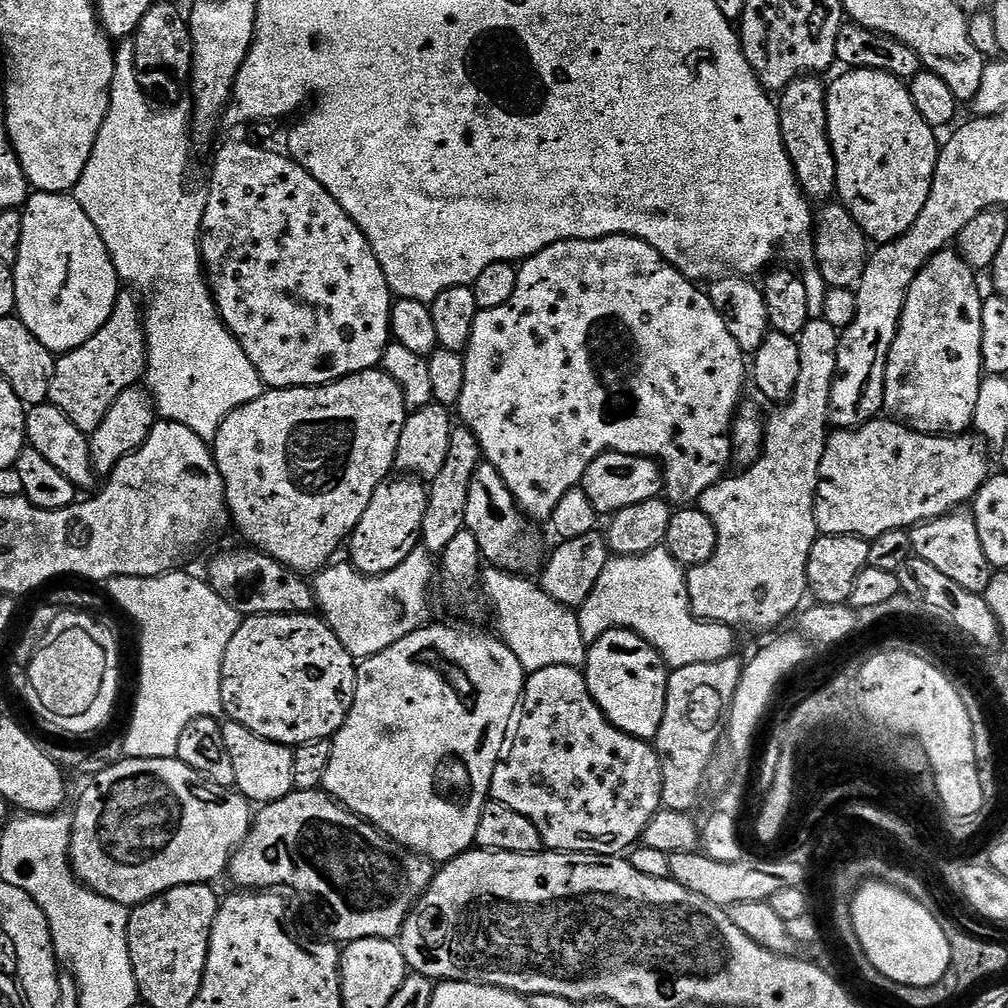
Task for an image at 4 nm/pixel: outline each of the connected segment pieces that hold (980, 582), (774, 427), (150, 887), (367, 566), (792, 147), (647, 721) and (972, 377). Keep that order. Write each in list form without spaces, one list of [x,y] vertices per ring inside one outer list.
[[[968,510],[949,512],[937,520],[929,520],[911,529],[912,550],[917,557],[925,559],[939,573],[946,574],[966,590],[983,594],[992,581],[994,569],[982,550],[982,538],[978,538],[976,518]]]
[[[812,318],[808,325],[802,330],[798,337],[800,353],[802,354],[802,370],[798,370],[798,382],[794,386],[794,394],[789,400],[783,401],[779,405],[780,408],[773,414],[764,424],[764,450],[754,463],[747,465],[743,469],[741,476],[729,475],[723,480],[719,480],[714,486],[710,486],[710,490],[706,490],[706,494],[702,494],[698,501],[698,506],[703,512],[709,516],[714,522],[714,530],[718,534],[718,542],[712,557],[706,562],[702,562],[698,566],[687,569],[686,579],[688,581],[688,597],[690,598],[690,606],[695,616],[701,620],[710,620],[735,626],[740,628],[754,628],[756,630],[764,630],[766,628],[776,628],[783,622],[787,616],[795,617],[801,611],[802,605],[805,603],[806,597],[809,595],[808,575],[806,574],[806,562],[810,550],[814,546],[818,535],[816,526],[816,491],[818,490],[818,482],[820,481],[820,463],[822,462],[822,454],[828,445],[828,437],[830,435],[830,425],[828,422],[828,407],[830,406],[830,390],[832,389],[832,379],[836,373],[836,347],[840,341],[840,332],[834,326],[830,326],[830,322],[826,322],[822,318]]]
[[[123,758],[116,764],[110,765],[108,769],[91,777],[86,784],[88,785],[85,786],[84,793],[81,794],[80,801],[76,804],[76,812],[71,813],[72,837],[68,847],[68,858],[72,862],[72,873],[87,888],[102,894],[102,898],[110,898],[125,906],[144,904],[150,898],[178,886],[216,882],[220,875],[223,877],[227,873],[232,853],[244,841],[246,834],[252,828],[254,808],[242,793],[237,792],[235,787],[227,788],[226,786],[218,786],[218,782],[210,782],[210,778],[206,778],[198,770],[186,766],[175,758],[170,760],[129,760]]]
[[[389,478],[374,490],[362,522],[352,532],[346,544],[347,559],[364,576],[381,576],[406,562],[421,543],[422,518],[426,518],[428,488],[419,478]]]
[[[819,75],[800,76],[784,91],[779,93],[778,107],[780,109],[780,125],[782,126],[782,142],[786,146],[786,154],[790,154],[790,162],[796,171],[800,189],[809,201],[828,202],[837,195],[836,190],[836,159],[832,143],[828,137],[828,89],[825,81]]]
[[[615,628],[602,634],[602,638],[591,641],[586,675],[594,702],[615,728],[639,740],[655,741],[662,726],[662,714],[666,710],[666,690],[670,675],[670,669],[660,657],[658,649],[651,648],[638,633],[631,632],[628,628]]]
[[[945,250],[934,254],[934,258],[930,258],[930,262],[926,262],[926,266],[922,266],[918,278],[914,278],[914,282],[908,291],[906,306],[902,310],[902,318],[898,326],[898,334],[894,338],[894,346],[890,346],[890,354],[886,362],[884,412],[899,418],[916,432],[925,432],[931,436],[959,436],[967,433],[973,427],[974,410],[978,406],[978,390],[980,389],[981,379],[985,375],[984,363],[982,362],[982,306],[984,300],[982,295],[980,296],[979,286],[976,285],[976,276],[977,273],[964,261],[959,252]]]

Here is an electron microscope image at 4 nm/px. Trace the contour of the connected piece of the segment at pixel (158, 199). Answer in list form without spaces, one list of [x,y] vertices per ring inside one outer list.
[[[121,43],[115,53],[108,113],[102,122],[102,130],[98,130],[90,162],[86,162],[86,170],[82,170],[82,178],[76,183],[74,195],[78,206],[86,210],[86,218],[96,222],[98,234],[102,234],[102,242],[106,242],[106,250],[121,281],[142,297],[144,341],[148,347],[146,388],[157,413],[163,419],[190,426],[194,434],[211,442],[216,439],[216,432],[224,419],[234,410],[246,406],[246,402],[254,402],[254,398],[264,393],[266,385],[254,370],[254,362],[246,358],[246,350],[242,350],[240,343],[232,337],[232,331],[224,325],[200,258],[204,205],[201,197],[196,197],[188,189],[188,163],[194,149],[189,105],[155,108],[149,93],[142,87],[141,76],[136,73],[131,43]]]

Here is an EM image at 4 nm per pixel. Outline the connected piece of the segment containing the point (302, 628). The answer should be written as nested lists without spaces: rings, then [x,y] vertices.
[[[319,615],[249,616],[241,619],[238,634],[234,634],[234,638],[230,638],[230,646],[226,646],[226,654],[222,658],[222,706],[224,707],[224,716],[228,720],[246,726],[246,730],[254,730],[254,734],[279,744],[295,746],[306,742],[314,742],[315,740],[329,739],[335,736],[336,731],[346,722],[346,718],[352,709],[354,694],[356,693],[357,667],[357,661],[352,659],[351,654],[346,650],[346,646],[342,646],[342,642],[338,642],[336,635],[328,629],[327,624]]]

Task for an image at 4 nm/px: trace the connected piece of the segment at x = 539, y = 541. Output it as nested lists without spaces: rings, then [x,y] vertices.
[[[481,463],[470,482],[464,526],[470,534],[474,534],[474,542],[478,542],[481,557],[493,568],[513,574],[532,574],[532,571],[535,573],[541,567],[545,559],[544,540],[536,529],[539,527],[516,507],[516,500],[510,494],[506,482],[502,482],[502,474],[498,474],[493,464]]]

